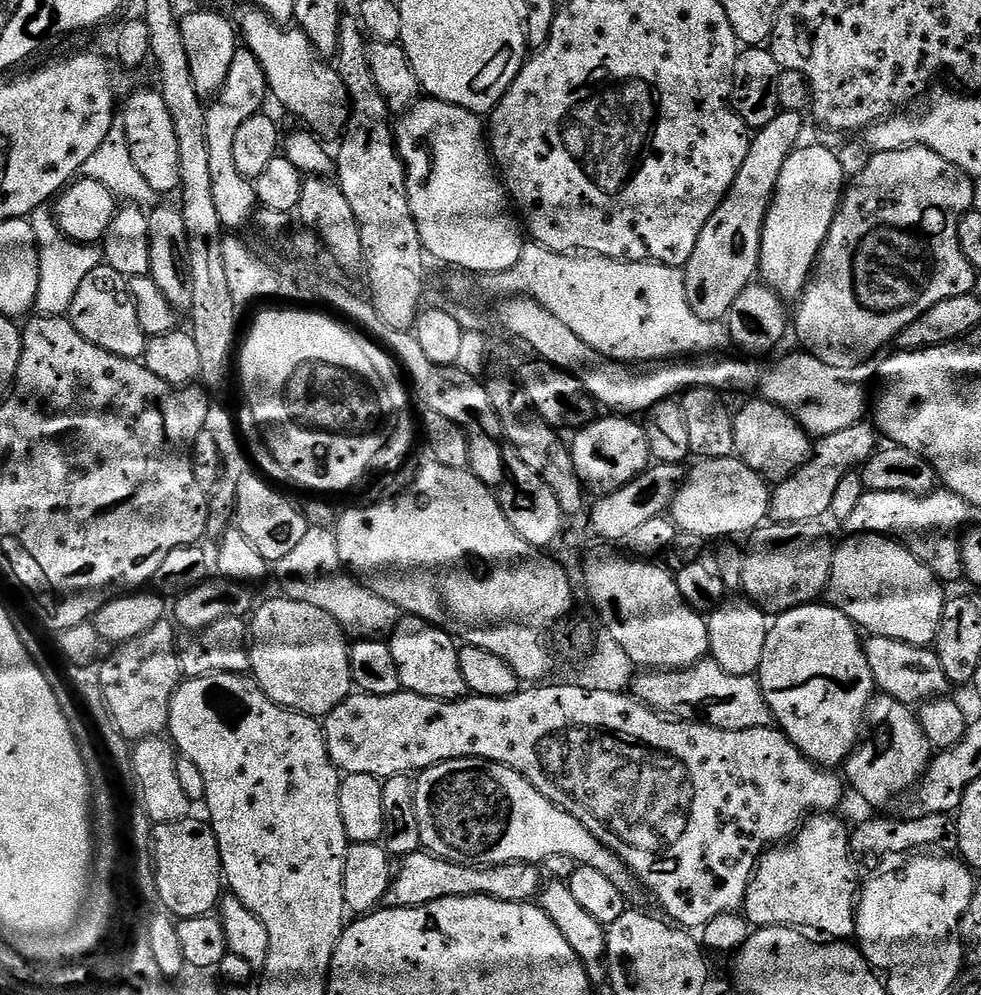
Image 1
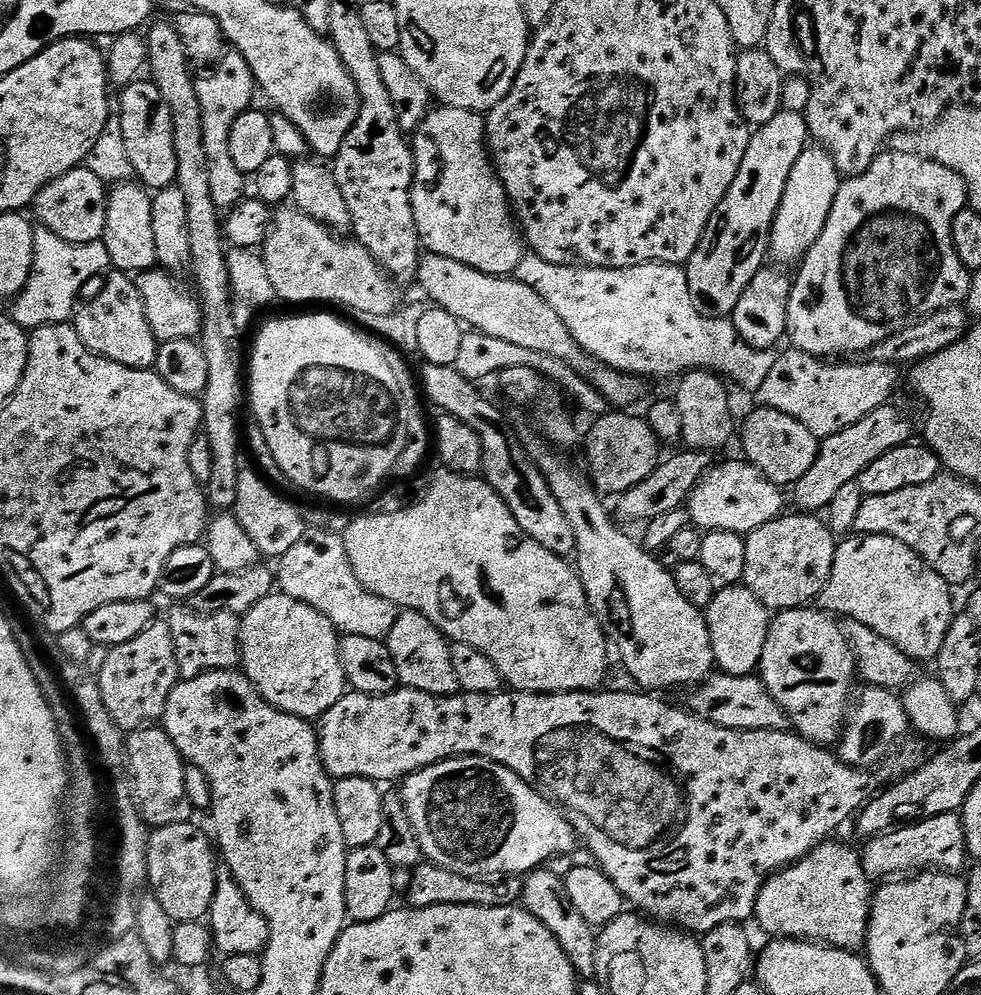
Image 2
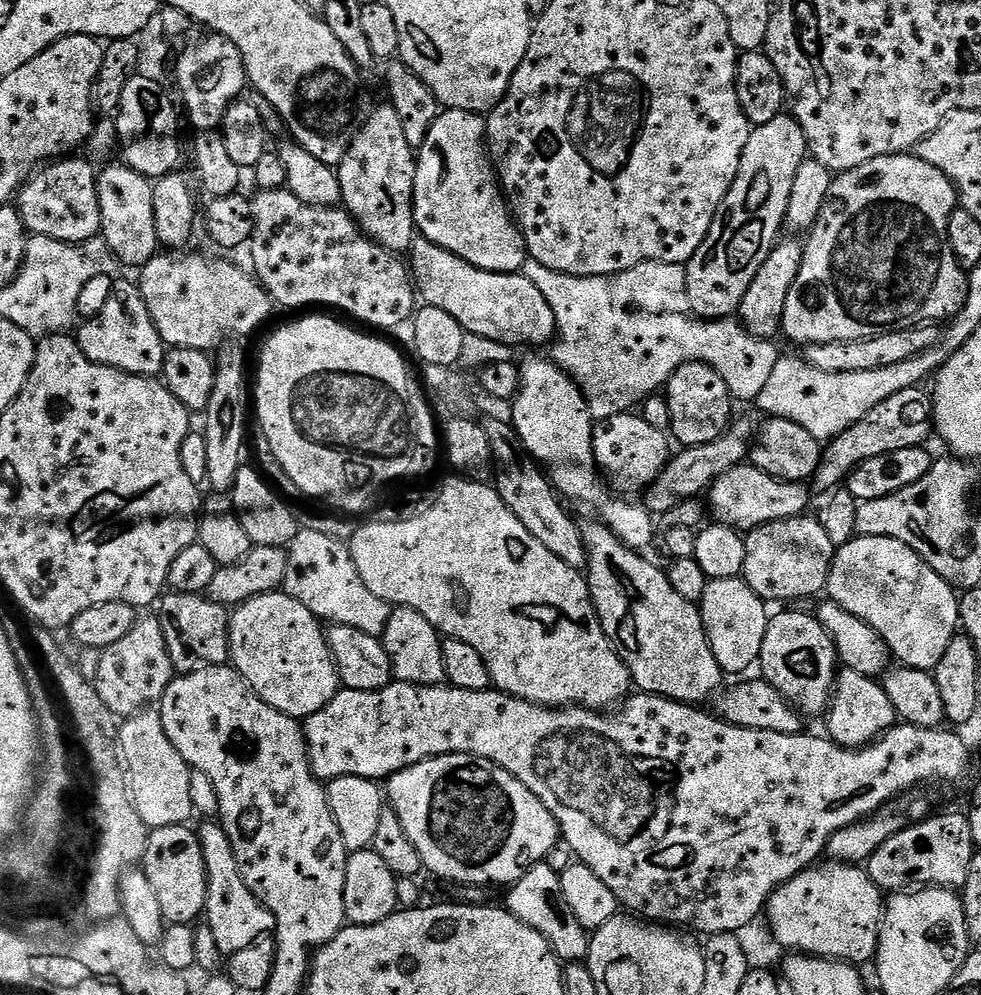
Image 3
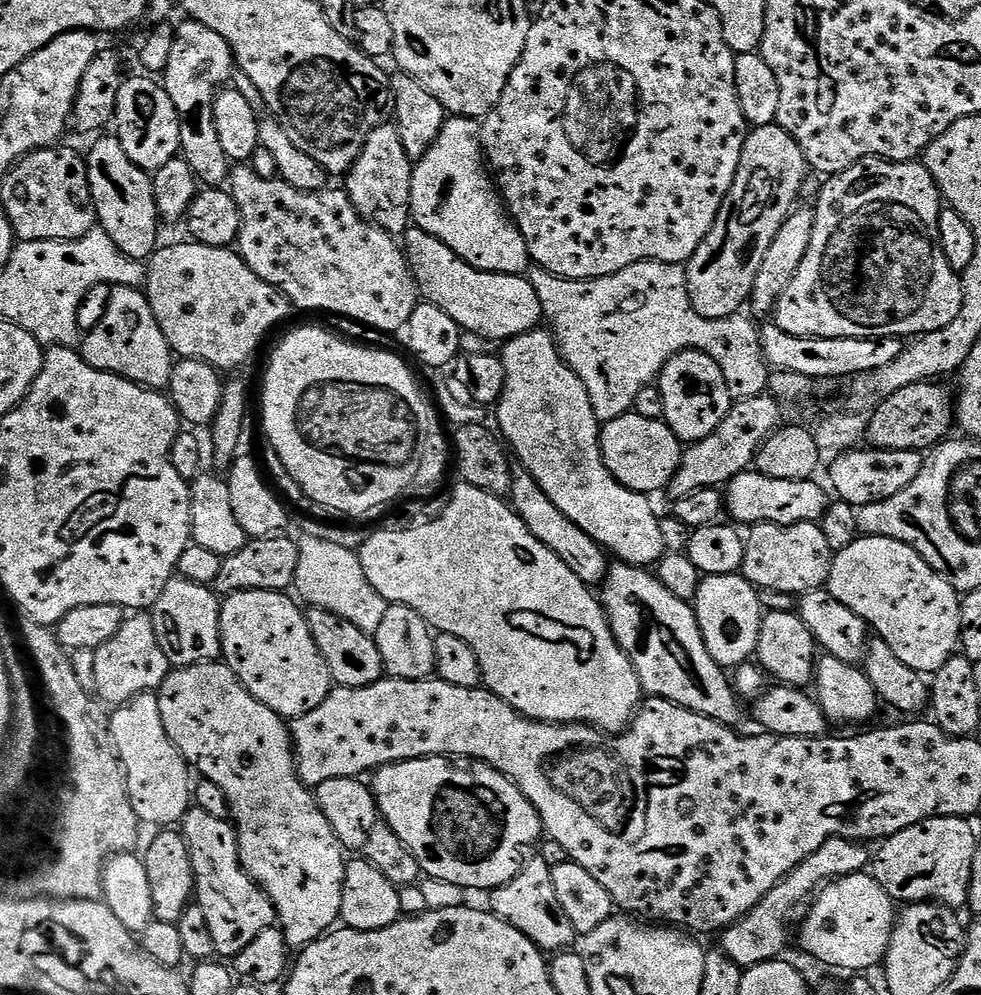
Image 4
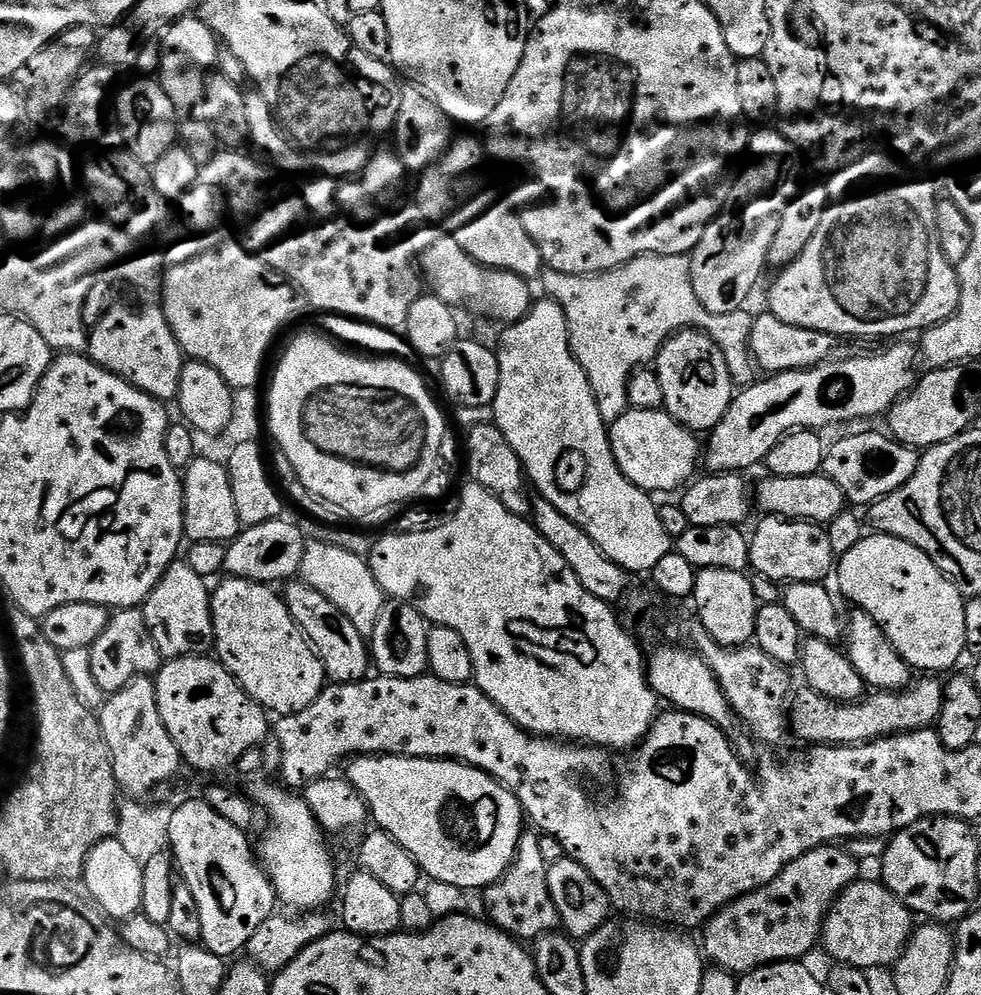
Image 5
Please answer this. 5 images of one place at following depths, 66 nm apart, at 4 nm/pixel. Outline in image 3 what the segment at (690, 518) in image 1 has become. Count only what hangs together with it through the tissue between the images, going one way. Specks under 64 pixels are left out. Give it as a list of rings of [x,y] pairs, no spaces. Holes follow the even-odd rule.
[[[751,462],[734,466],[734,470],[726,470],[722,478],[712,483],[706,493],[706,504],[719,523],[751,530],[760,528],[775,520],[788,520],[792,516],[803,516],[809,511],[808,492],[803,483],[791,484],[788,480],[779,480],[762,470],[758,470]]]

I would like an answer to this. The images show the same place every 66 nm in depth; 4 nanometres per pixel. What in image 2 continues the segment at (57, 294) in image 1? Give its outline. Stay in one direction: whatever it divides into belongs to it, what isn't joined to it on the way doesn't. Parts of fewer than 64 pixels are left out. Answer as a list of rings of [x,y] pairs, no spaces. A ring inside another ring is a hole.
[[[37,227],[35,233],[34,264],[30,278],[19,296],[10,304],[13,322],[25,330],[41,328],[47,324],[69,323],[81,299],[80,291],[91,282],[92,276],[99,277],[110,268],[108,251],[103,242],[71,244],[42,227]]]

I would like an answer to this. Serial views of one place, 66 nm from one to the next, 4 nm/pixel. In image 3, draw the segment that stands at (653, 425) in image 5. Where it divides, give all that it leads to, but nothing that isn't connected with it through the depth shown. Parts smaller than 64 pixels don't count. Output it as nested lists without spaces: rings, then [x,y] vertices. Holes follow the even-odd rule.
[[[623,412],[621,416],[611,416],[599,421],[593,427],[592,441],[596,467],[613,489],[621,488],[624,491],[621,493],[624,494],[647,490],[658,478],[658,474],[662,474],[670,459],[670,440],[665,429],[650,426],[650,422],[646,422],[643,415],[632,412]]]

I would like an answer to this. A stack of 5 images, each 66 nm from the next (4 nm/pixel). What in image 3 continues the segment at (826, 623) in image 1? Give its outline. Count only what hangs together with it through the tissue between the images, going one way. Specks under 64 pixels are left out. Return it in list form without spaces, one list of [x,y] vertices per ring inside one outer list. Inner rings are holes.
[[[780,612],[771,617],[766,630],[766,638],[762,638],[762,650],[758,661],[759,675],[778,690],[805,717],[823,717],[828,711],[832,699],[832,690],[836,686],[838,657],[836,647],[830,634],[818,623],[815,615],[804,612]]]

